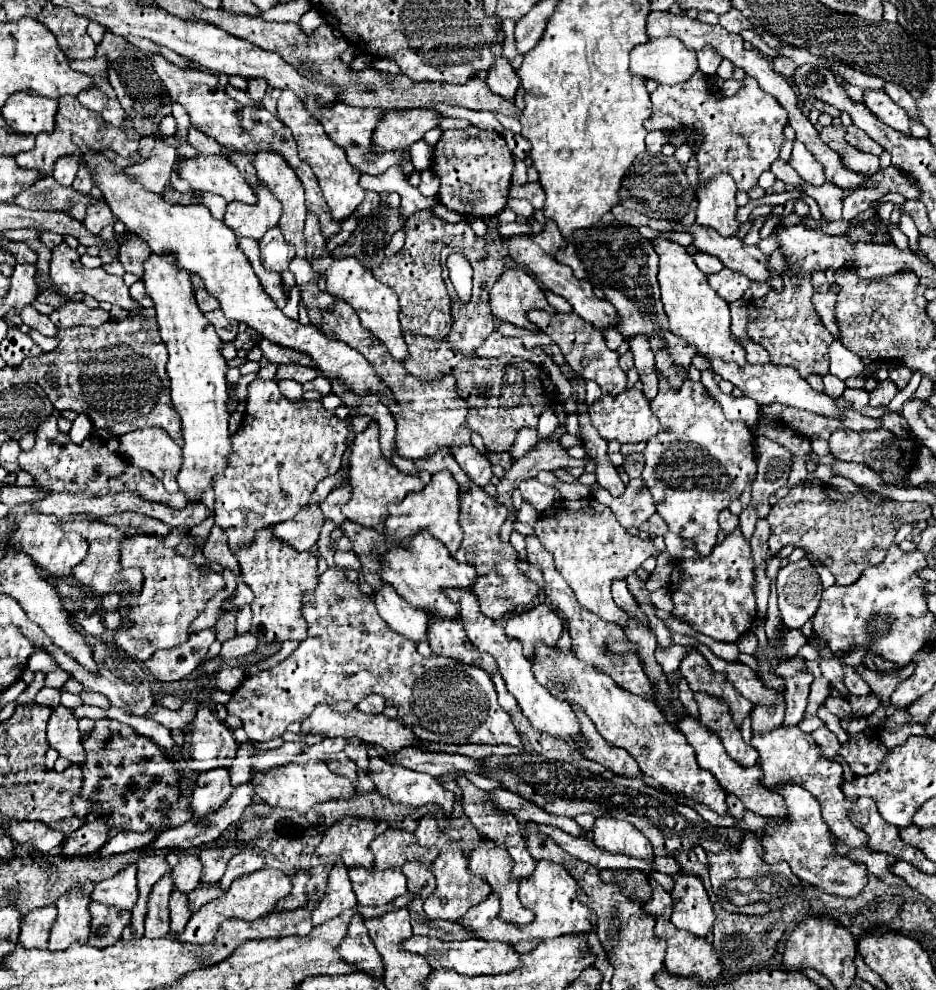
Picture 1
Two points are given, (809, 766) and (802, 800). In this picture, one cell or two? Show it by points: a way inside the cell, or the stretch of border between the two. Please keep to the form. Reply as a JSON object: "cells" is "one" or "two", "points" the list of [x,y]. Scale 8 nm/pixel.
{"cells":"two","points":[[770,789],[787,783],[798,784],[801,788],[808,790],[819,802],[822,808],[823,820],[829,826],[832,835]]}

